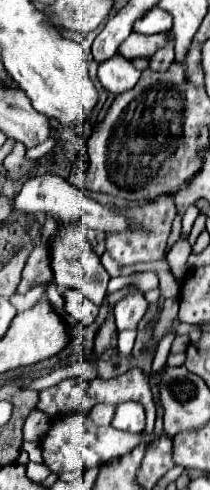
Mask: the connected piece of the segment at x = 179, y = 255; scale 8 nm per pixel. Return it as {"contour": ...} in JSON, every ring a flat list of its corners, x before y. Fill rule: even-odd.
{"contour":[[180,232,180,238,172,244,172,248,170,248,168,256,166,256,166,260,170,262,170,268,172,268,174,278,180,278,180,276,186,274,186,260,188,260,190,252,192,252,192,250,190,250,190,242,188,242,188,238]]}

